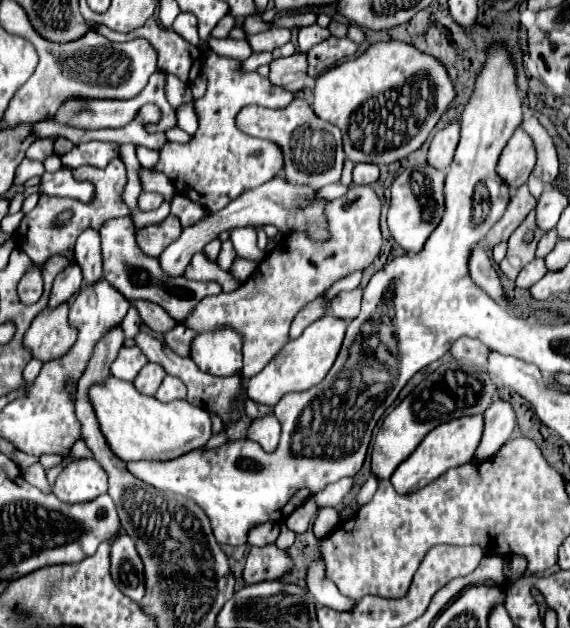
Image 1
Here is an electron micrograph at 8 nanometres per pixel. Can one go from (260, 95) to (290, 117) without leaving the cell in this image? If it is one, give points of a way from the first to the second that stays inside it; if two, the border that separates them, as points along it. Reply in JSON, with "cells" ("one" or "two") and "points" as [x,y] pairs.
{"cells":"two","points":[[239,113],[244,107],[253,104],[274,109],[286,108],[288,107],[288,105],[290,105],[290,103],[292,103],[296,95]]}

